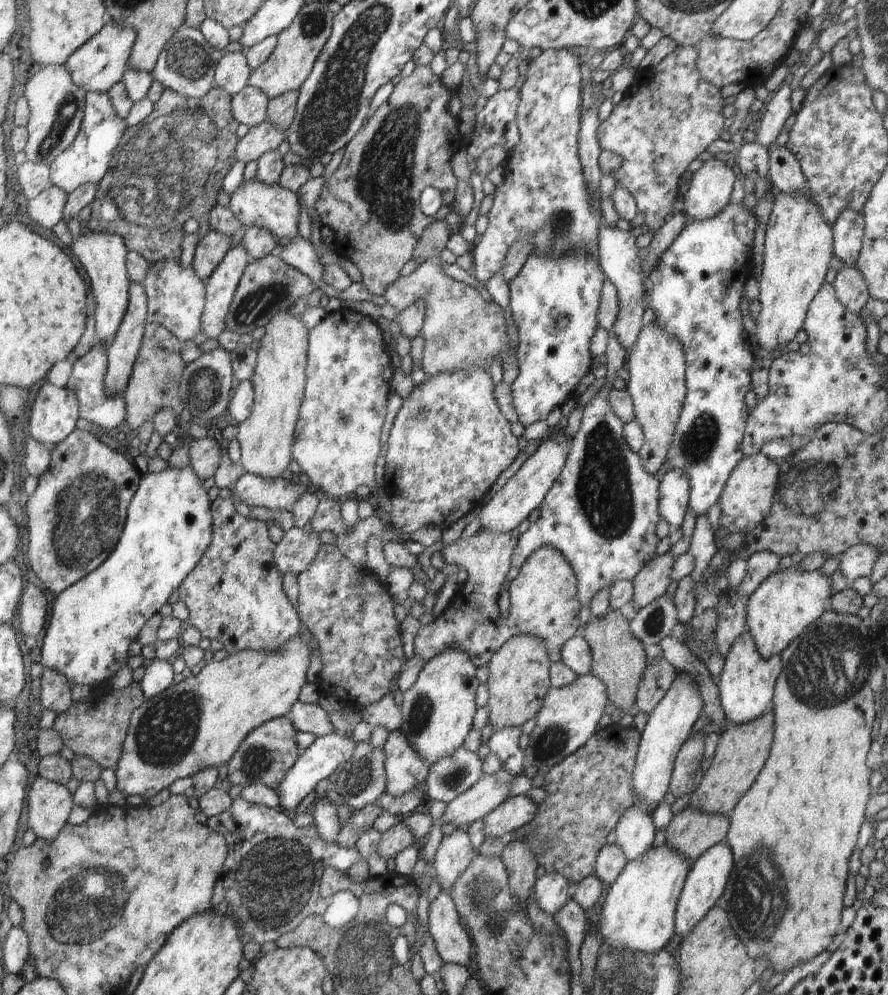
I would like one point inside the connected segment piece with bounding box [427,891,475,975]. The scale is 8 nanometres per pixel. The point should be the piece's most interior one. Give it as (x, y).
(452, 940)

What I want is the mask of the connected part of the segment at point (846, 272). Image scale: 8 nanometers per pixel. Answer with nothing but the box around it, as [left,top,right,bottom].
[831,265,869,315]

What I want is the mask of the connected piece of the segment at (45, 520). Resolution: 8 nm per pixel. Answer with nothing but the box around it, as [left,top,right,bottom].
[28,428,143,596]

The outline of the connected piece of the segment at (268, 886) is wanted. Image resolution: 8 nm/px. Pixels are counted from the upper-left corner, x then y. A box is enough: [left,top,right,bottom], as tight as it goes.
[208,798,362,945]

